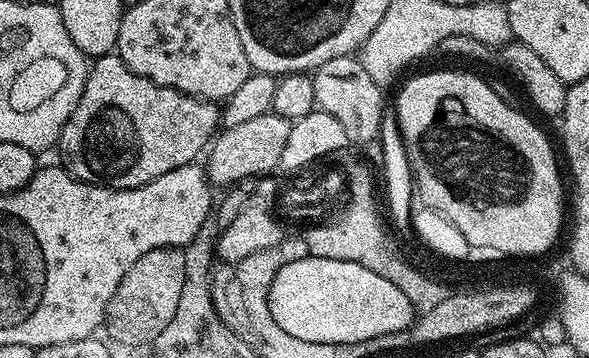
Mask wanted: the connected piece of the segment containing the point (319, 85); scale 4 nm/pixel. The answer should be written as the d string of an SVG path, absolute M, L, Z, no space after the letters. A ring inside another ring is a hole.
M337 56L321 64L312 74L316 106L342 124L351 145L363 145L378 138L385 96L367 69L354 56Z

